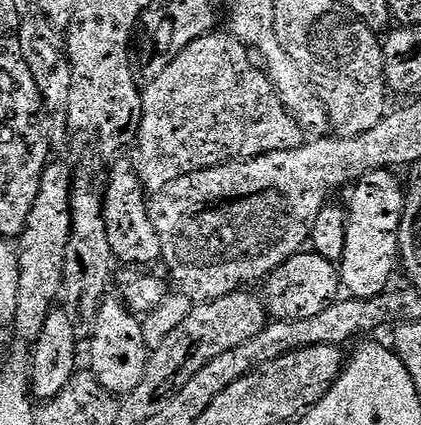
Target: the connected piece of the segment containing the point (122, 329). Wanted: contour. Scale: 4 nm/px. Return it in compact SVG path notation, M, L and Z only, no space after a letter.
M105 297L97 312L97 318L91 325L92 363L90 363L90 369L102 384L102 388L106 388L117 396L127 396L134 392L134 388L142 384L150 351L143 340L141 319L132 313L119 297L112 297Z

